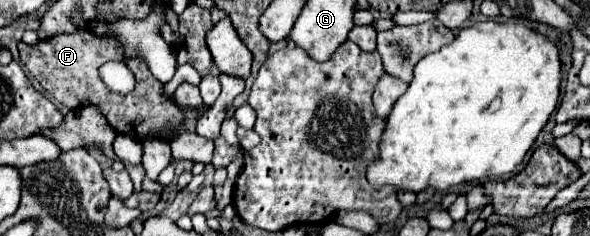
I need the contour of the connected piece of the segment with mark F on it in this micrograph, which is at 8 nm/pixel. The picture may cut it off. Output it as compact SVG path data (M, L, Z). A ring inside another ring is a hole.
M89 27L77 33L63 33L49 41L39 41L35 47L19 43L21 61L27 71L41 83L41 87L61 105L75 109L95 103L103 115L107 117L109 125L135 141L145 141L149 137L165 137L169 131L167 127L177 127L185 115L163 95L163 83L153 77L147 63L141 57L127 57L123 47L107 37L99 37L91 33ZM105 61L123 61L135 75L135 87L129 95L117 95L105 87L99 77L99 67Z

